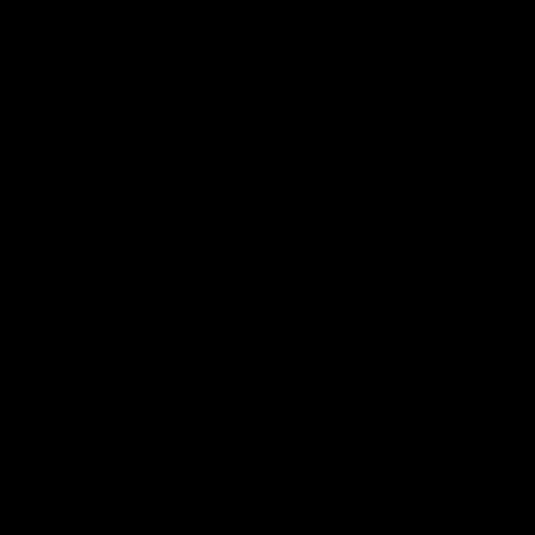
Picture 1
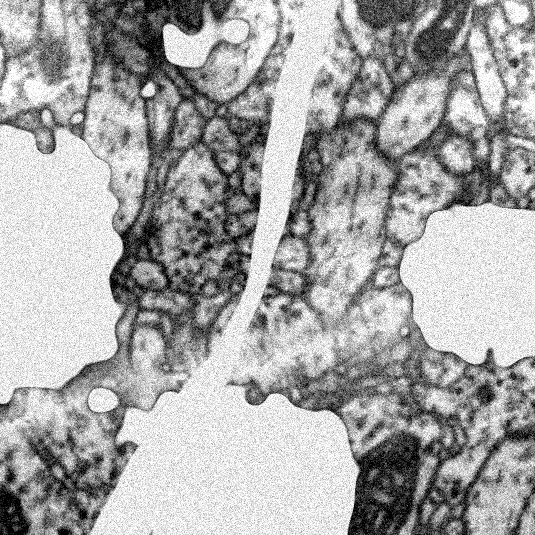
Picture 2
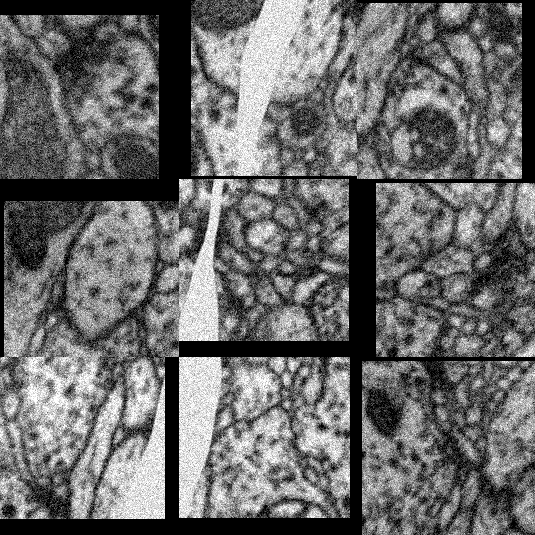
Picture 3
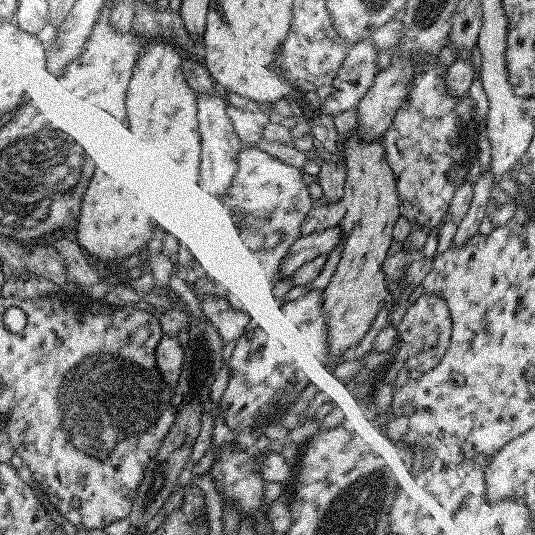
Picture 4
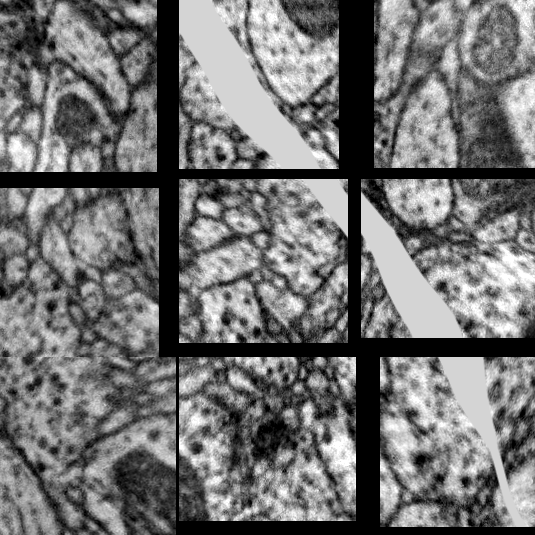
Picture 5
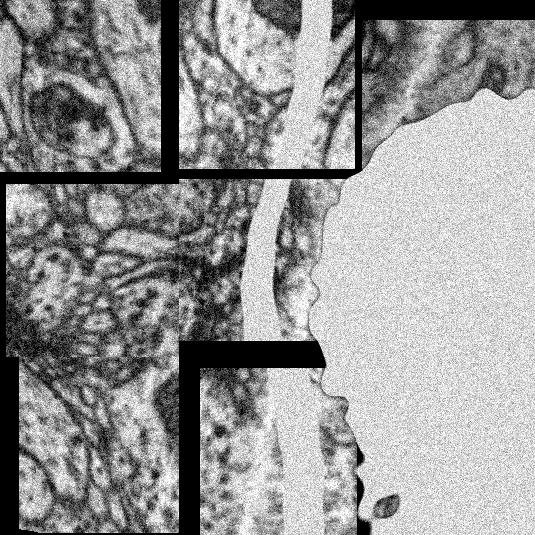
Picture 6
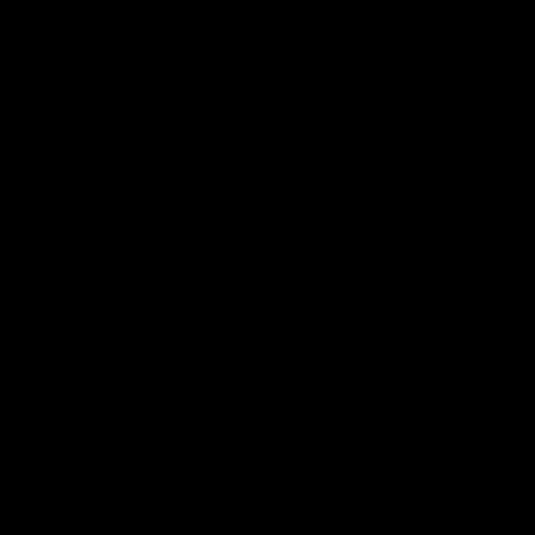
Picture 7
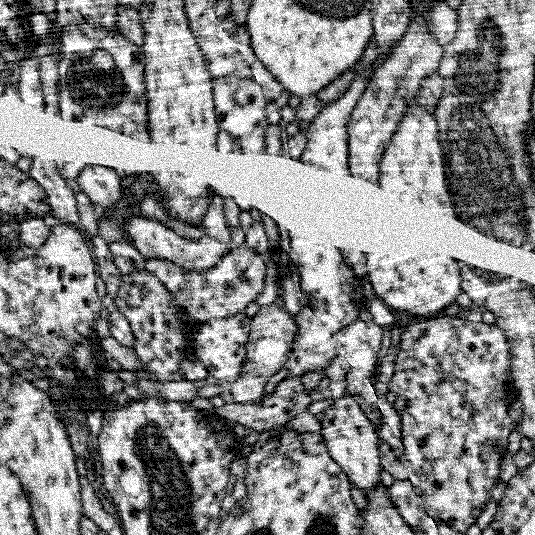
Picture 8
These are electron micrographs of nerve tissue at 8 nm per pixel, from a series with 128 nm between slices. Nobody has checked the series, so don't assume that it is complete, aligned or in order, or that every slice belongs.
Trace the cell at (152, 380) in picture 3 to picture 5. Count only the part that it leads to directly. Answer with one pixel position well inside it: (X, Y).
(337, 448)

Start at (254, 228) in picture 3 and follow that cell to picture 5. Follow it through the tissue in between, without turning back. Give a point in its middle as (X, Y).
(213, 267)

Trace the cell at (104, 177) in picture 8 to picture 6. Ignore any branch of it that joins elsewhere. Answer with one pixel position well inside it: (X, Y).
(104, 208)

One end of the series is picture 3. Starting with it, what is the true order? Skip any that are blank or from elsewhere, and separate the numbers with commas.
3, 6, 8, 5, 2, 4

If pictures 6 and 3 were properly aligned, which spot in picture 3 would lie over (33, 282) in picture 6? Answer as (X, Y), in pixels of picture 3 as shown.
(512, 299)

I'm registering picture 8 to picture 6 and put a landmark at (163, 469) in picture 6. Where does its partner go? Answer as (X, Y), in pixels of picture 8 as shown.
(149, 487)

